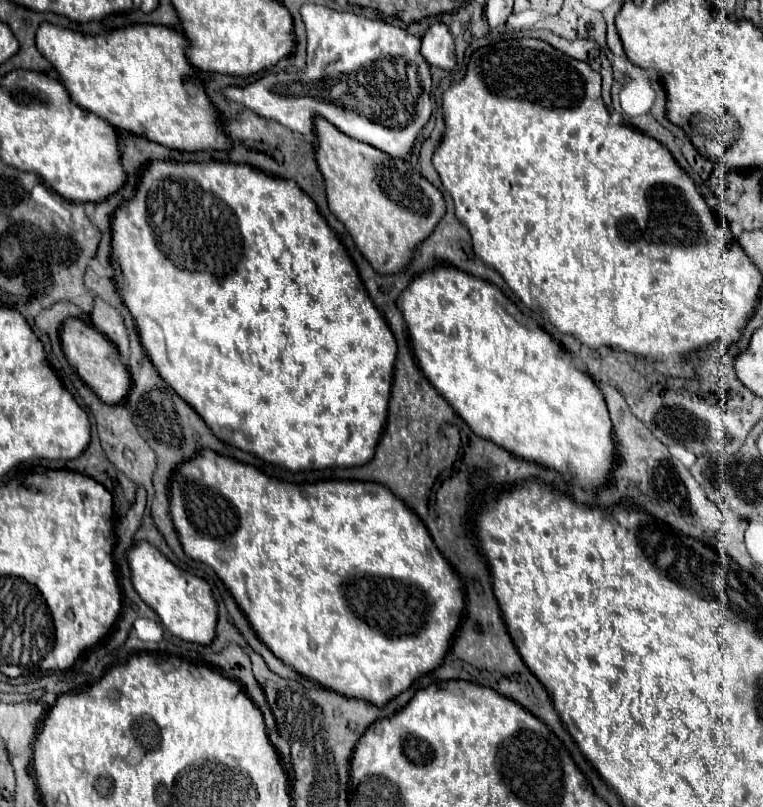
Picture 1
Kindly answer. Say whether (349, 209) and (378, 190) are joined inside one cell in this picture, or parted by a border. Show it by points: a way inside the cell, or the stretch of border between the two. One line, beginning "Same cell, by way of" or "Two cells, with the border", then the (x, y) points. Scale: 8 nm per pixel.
Same cell, by way of (359, 200)

